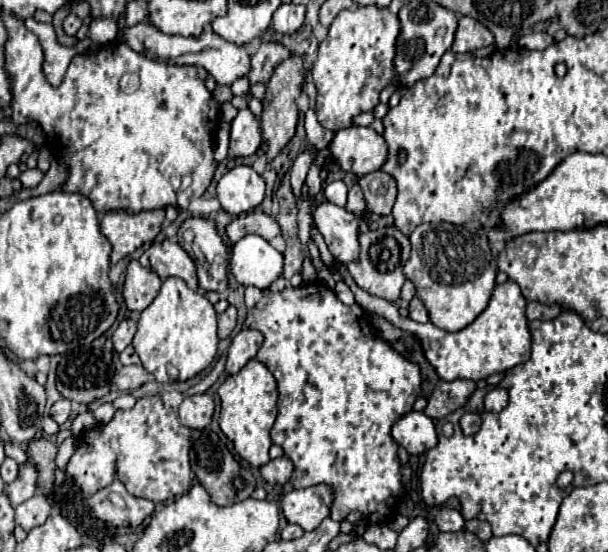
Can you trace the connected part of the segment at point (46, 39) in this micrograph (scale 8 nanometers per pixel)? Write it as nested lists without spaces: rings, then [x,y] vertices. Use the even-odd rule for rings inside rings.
[[[27,18],[25,20],[25,26],[35,36],[39,36],[39,42],[41,42],[41,48],[43,48],[43,72],[45,72],[47,82],[51,86],[59,86],[59,82],[63,80],[65,70],[67,70],[67,66],[69,66],[69,62],[71,62],[71,58],[75,54],[81,54],[81,52],[93,48],[91,38],[81,40],[75,48],[61,46],[57,42],[57,36],[55,36],[53,26],[51,24],[41,24],[41,22],[33,20],[33,18]]]

